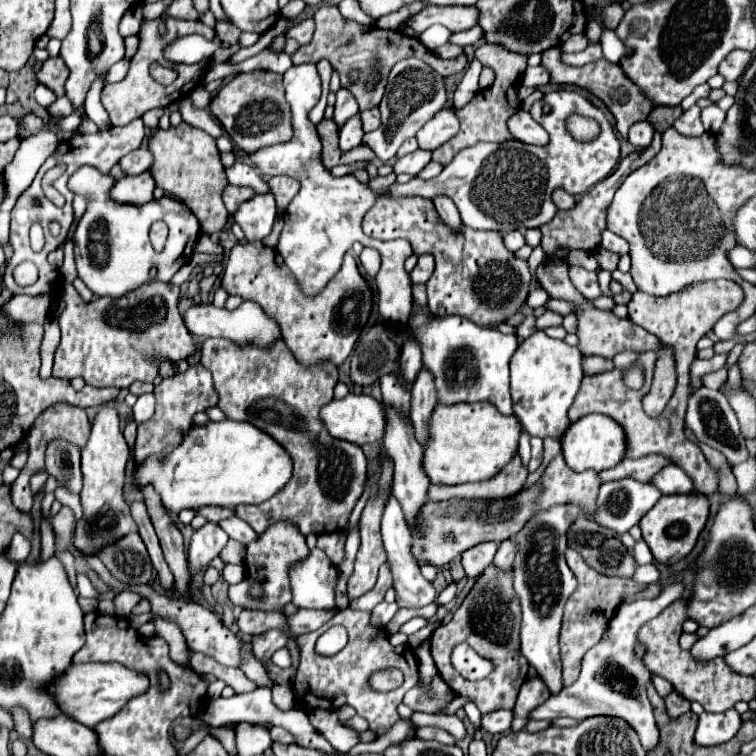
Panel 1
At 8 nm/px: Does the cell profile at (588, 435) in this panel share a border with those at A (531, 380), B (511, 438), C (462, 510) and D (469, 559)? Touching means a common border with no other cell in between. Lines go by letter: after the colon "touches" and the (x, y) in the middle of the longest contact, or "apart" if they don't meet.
A: touches (564, 430)
B: apart
C: touches (576, 470)
D: apart

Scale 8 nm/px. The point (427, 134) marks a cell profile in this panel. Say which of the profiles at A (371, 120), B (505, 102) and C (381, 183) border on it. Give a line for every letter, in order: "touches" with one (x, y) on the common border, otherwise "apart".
A: apart
B: touches (455, 133)
C: apart

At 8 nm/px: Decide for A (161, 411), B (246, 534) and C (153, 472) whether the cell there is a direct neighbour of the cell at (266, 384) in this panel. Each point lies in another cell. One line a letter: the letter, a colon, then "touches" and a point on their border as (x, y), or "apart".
A: touches (211, 380)
B: touches (246, 523)
C: touches (284, 451)

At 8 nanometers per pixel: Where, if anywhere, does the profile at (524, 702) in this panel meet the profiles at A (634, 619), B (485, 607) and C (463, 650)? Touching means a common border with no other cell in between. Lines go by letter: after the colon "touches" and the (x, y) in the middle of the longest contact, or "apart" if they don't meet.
A: touches (538, 705)
B: touches (518, 694)
C: apart

